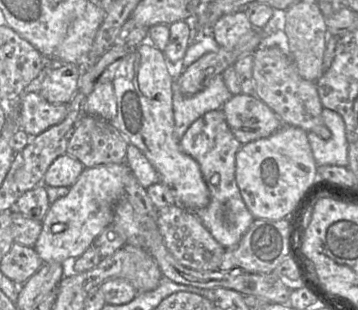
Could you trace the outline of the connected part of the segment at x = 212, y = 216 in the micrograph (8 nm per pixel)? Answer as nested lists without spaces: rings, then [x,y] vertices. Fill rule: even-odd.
[[[221,109],[207,112],[193,122],[179,144],[186,154],[198,162],[210,191],[208,206],[191,211],[225,249],[235,247],[255,220],[242,198],[235,178],[236,153],[242,144],[230,130]]]

